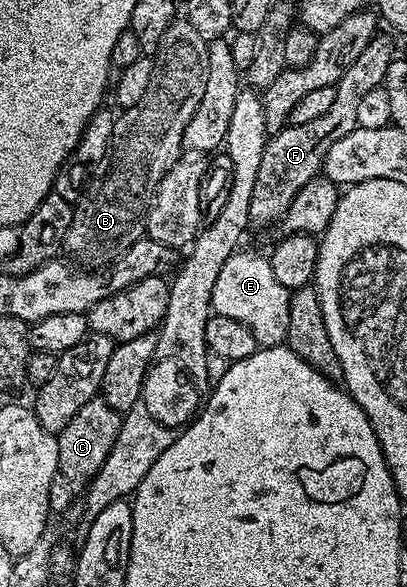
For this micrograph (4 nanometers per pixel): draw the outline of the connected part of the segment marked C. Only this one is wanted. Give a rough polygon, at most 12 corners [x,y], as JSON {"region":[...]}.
{"region":[[100,396],[58,435],[51,511],[100,472],[122,414]]}

